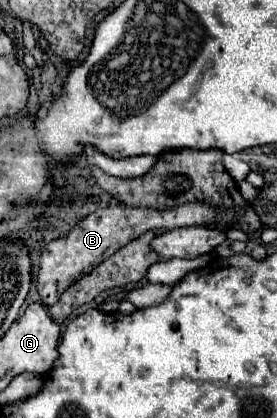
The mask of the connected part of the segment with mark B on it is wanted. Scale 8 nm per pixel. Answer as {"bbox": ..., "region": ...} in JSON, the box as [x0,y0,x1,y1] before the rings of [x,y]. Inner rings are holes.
{"bbox":[37,202,239,306],"region":[[[191,202],[187,206],[175,206],[175,210],[143,210],[143,208],[129,208],[129,206],[107,206],[97,208],[89,216],[81,218],[79,224],[63,238],[51,240],[43,254],[39,264],[39,276],[37,276],[37,290],[43,302],[49,306],[59,300],[59,296],[81,276],[89,274],[99,262],[115,254],[121,246],[125,246],[129,240],[139,238],[143,232],[149,230],[173,230],[183,226],[203,226],[209,222],[233,222],[239,220],[239,214],[235,210],[215,210],[215,206],[207,206],[207,202]]]}

